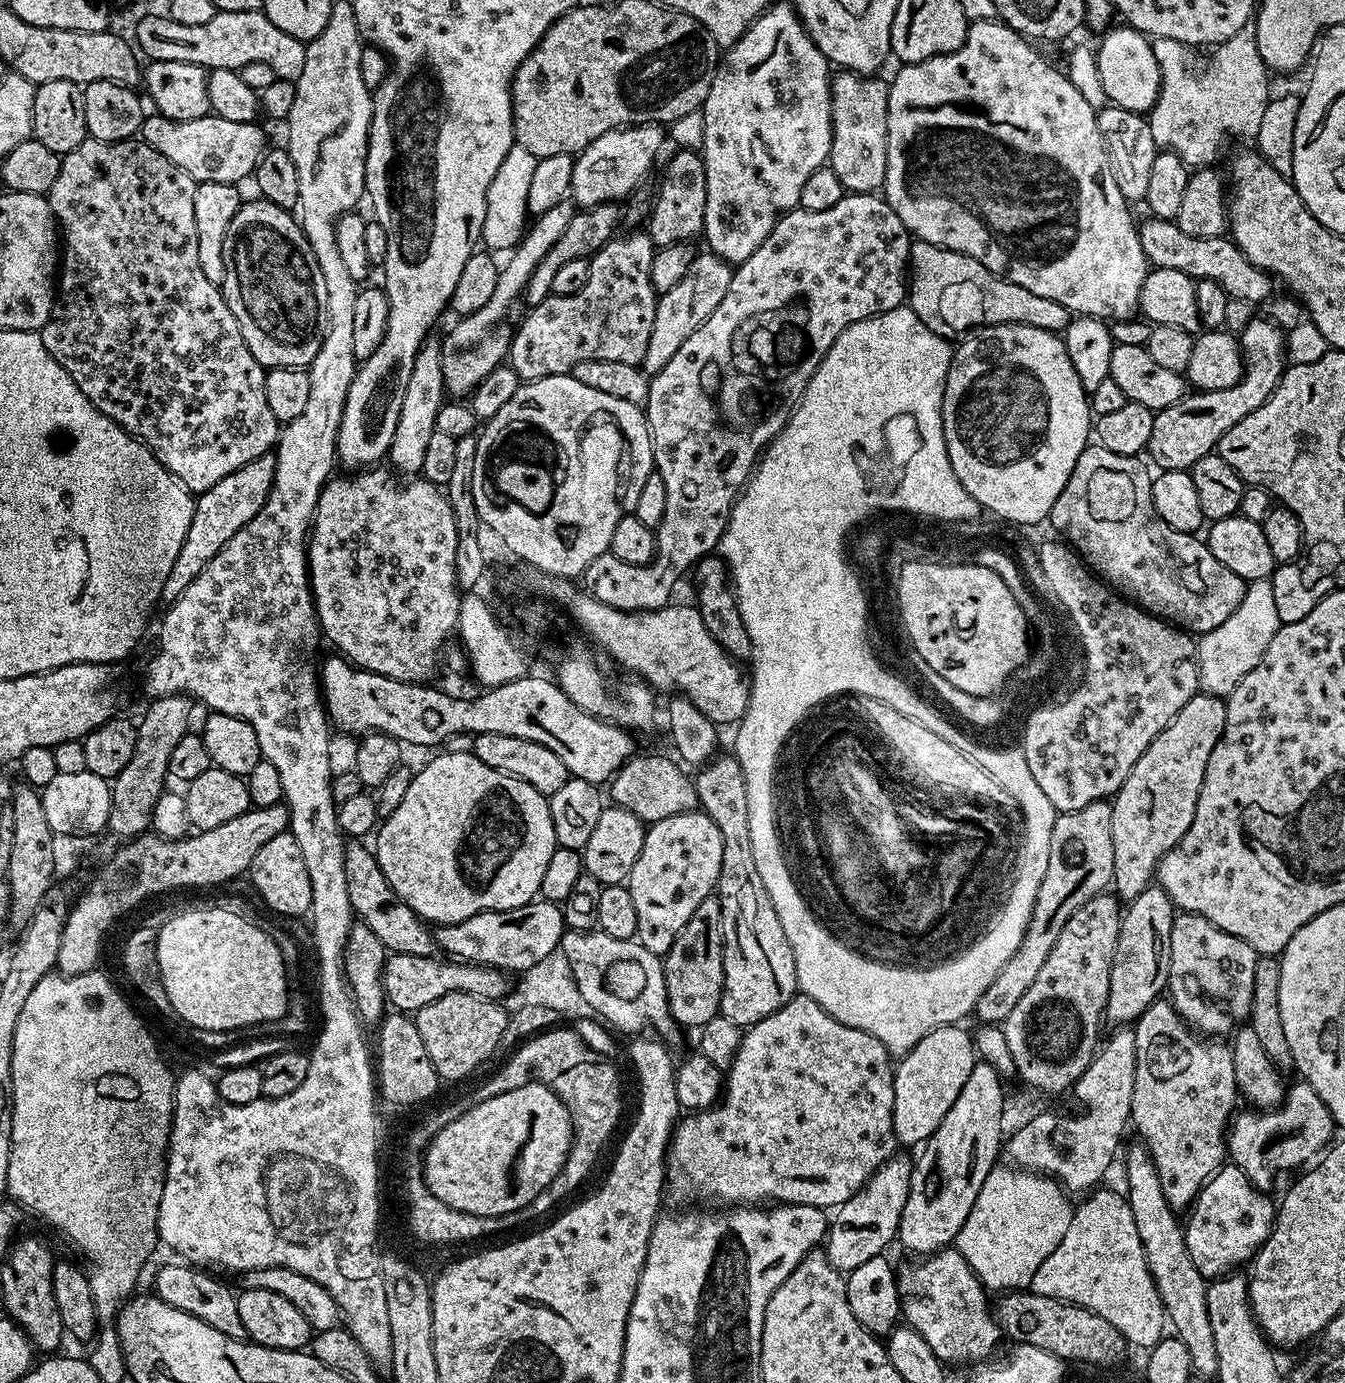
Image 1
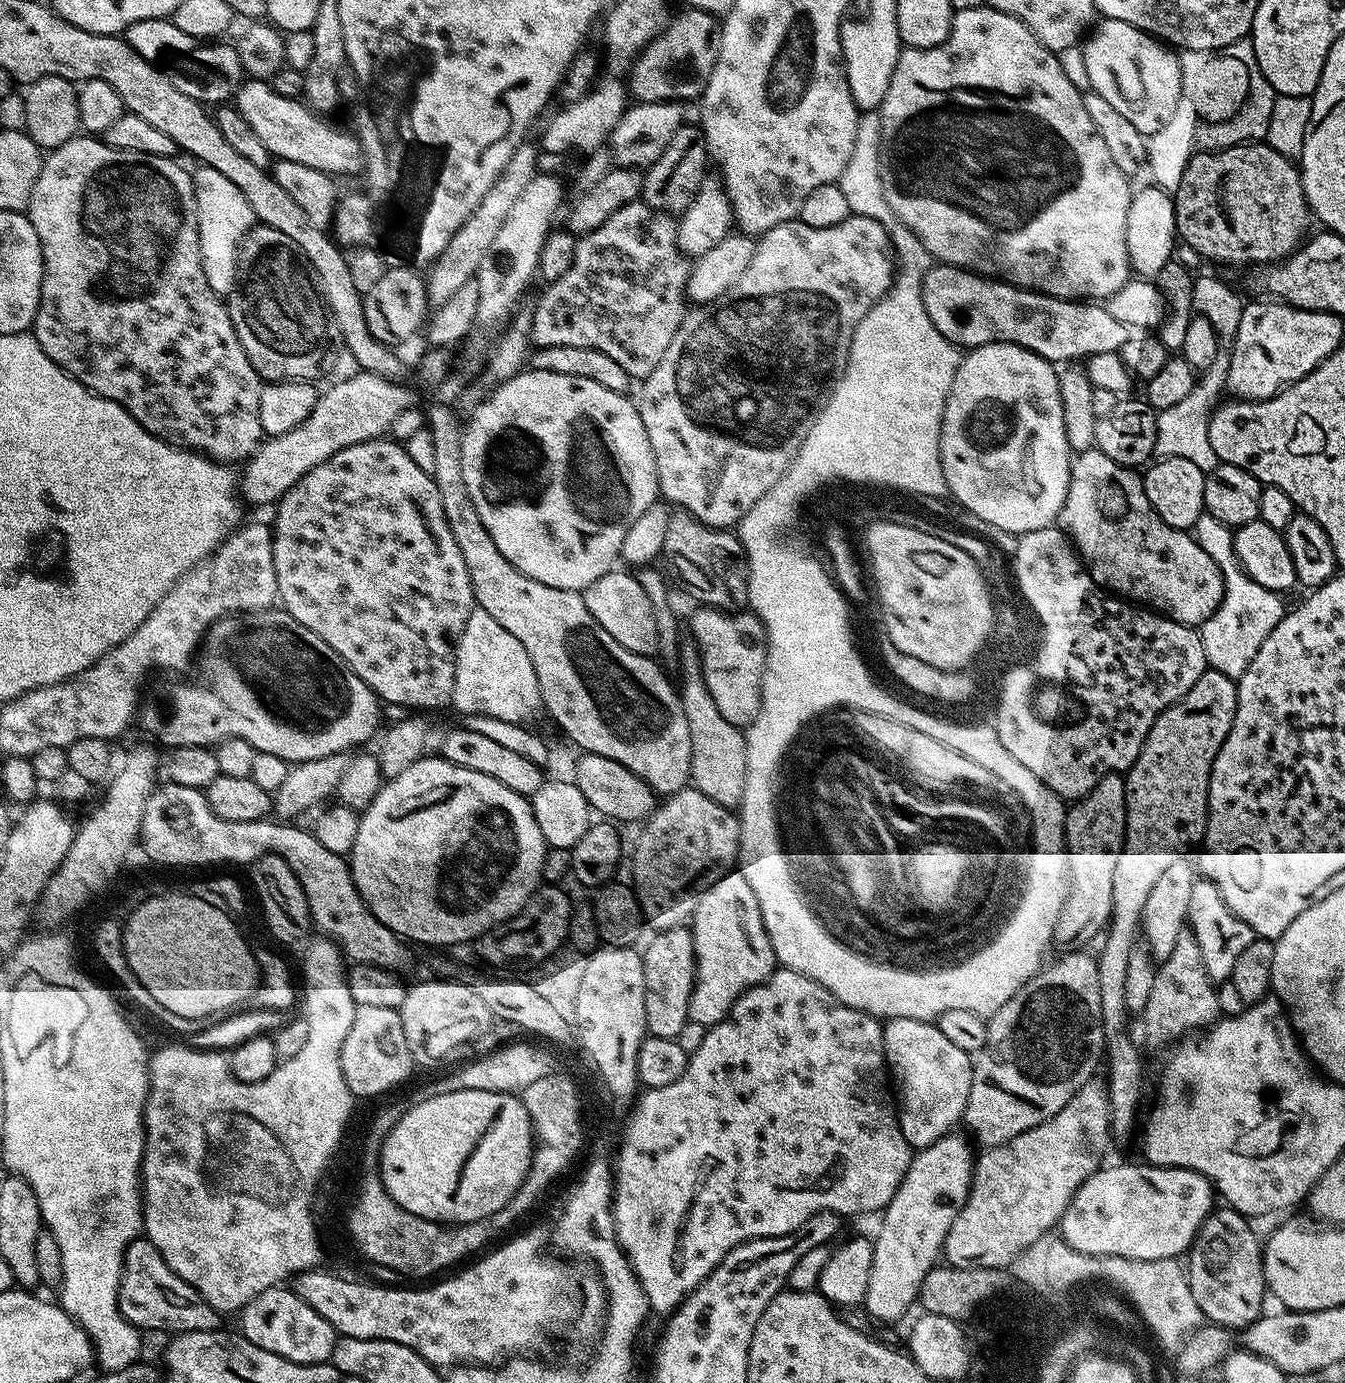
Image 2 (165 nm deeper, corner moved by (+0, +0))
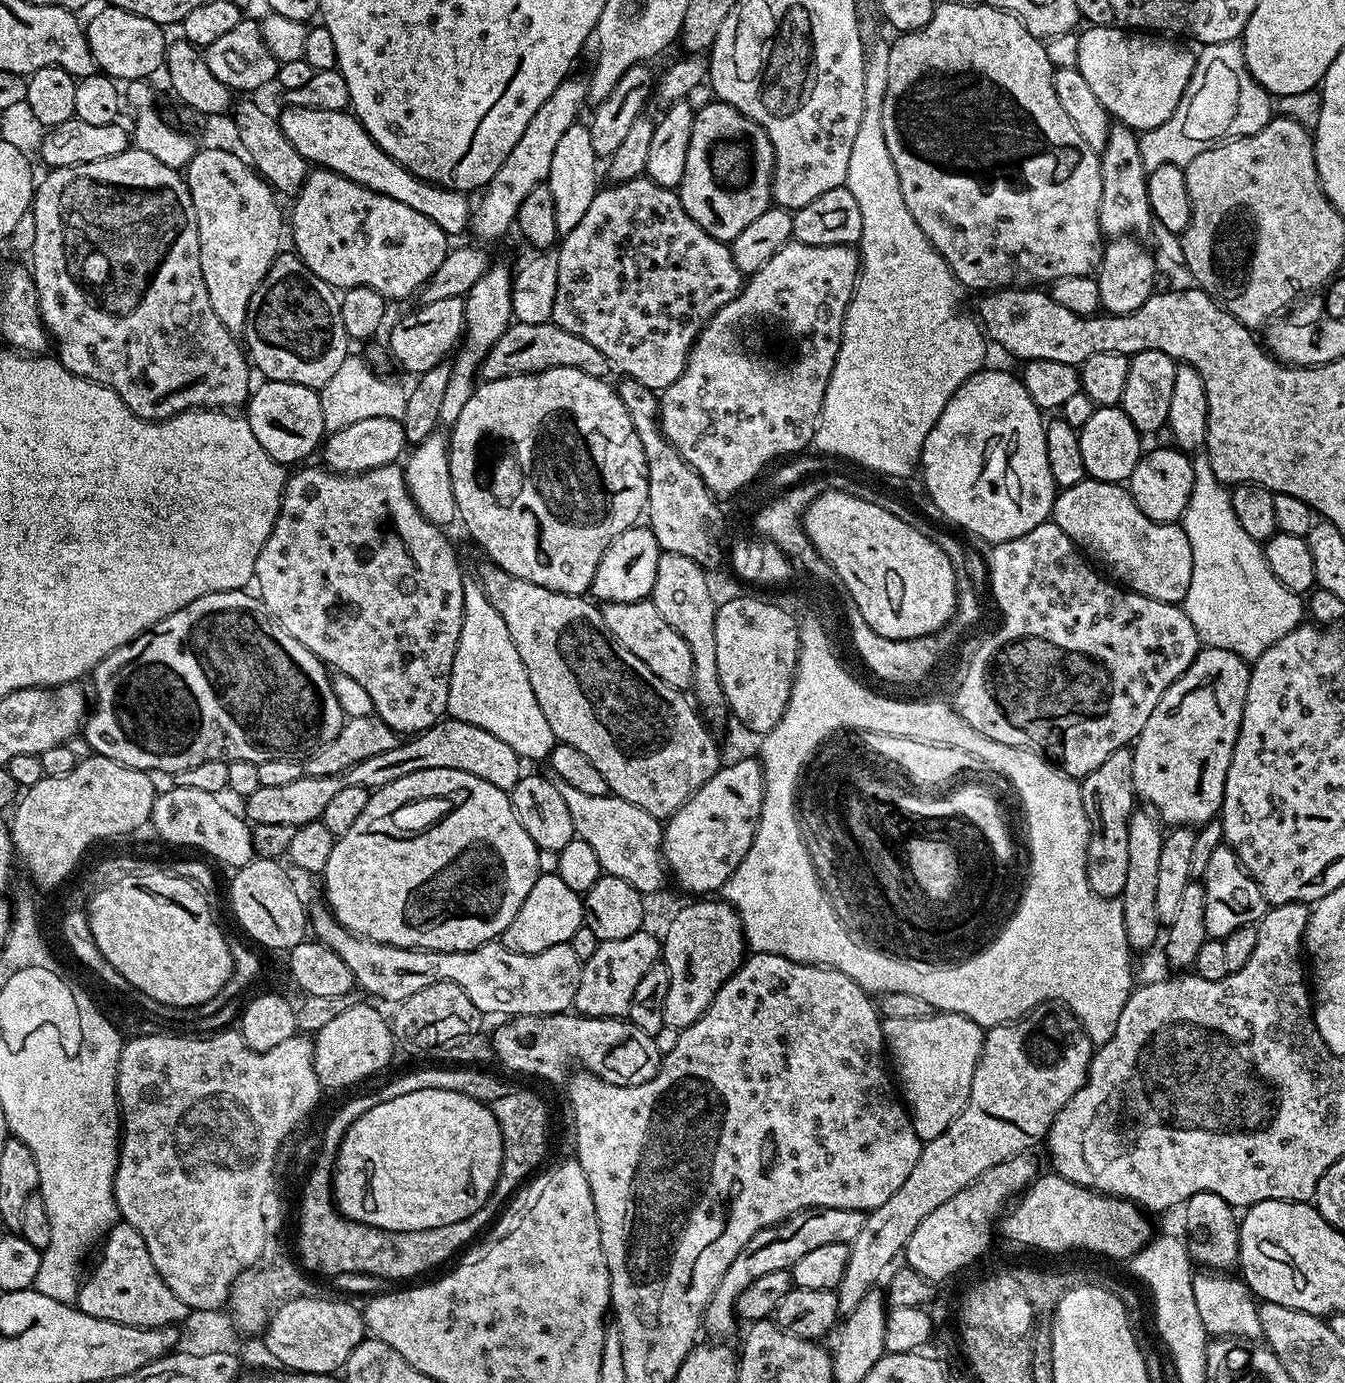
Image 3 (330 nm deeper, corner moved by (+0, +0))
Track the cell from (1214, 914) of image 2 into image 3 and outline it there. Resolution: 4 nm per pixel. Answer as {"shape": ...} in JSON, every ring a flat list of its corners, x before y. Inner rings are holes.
{"shape":[[1223,843,1210,854,1210,862,1206,862,1206,870,1202,877,1206,894,1206,930,1213,940,1224,940,1234,930,1247,924,1256,924,1264,917,1270,905,1262,894,1258,882,1240,865,1240,859,1234,850]]}

